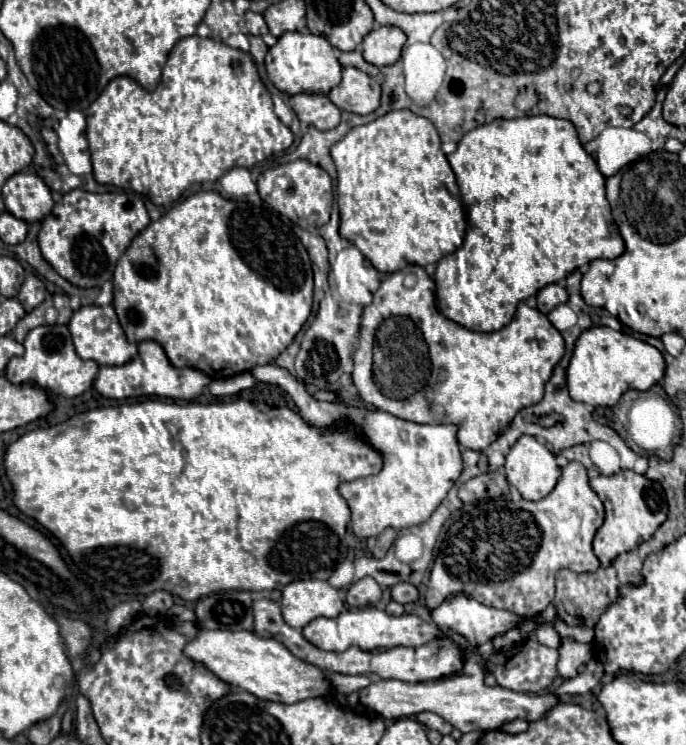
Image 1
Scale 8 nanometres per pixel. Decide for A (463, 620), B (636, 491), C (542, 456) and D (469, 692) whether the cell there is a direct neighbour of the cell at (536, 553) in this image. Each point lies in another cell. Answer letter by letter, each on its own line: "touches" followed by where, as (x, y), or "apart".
A: touches (479, 602)
B: touches (601, 523)
C: touches (546, 494)
D: apart

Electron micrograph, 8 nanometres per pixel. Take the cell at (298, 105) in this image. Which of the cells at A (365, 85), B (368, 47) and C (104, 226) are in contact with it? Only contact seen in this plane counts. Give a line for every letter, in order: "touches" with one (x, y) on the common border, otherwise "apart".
A: touches (333, 103)
B: apart
C: apart

